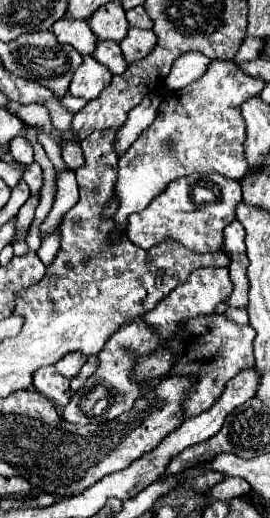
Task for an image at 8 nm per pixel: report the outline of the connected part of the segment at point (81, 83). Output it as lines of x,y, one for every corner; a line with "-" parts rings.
83,56
83,64
73,74
69,94
85,100
93,100
101,94
103,88
109,86
111,76
113,74
105,66
95,62
91,56

